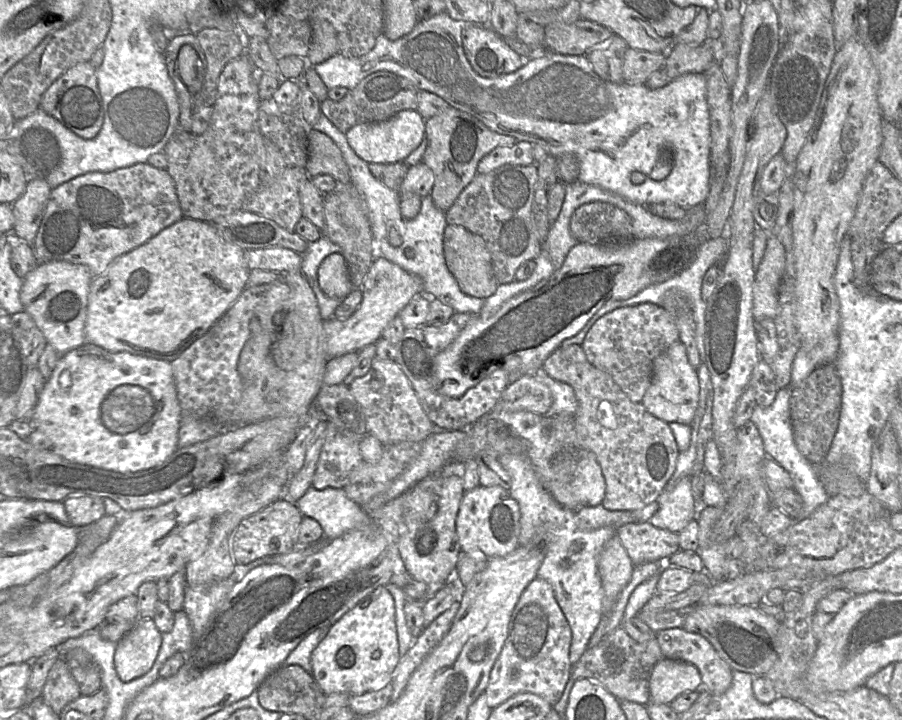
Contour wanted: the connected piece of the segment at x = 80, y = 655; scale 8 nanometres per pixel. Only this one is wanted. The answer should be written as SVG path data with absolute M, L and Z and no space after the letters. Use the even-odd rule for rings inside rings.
M74 648L61 656L75 679L80 694L93 695L102 688L101 670L93 656L82 648Z

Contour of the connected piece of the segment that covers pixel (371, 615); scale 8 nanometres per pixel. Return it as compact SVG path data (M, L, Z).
M381 585L329 628L311 655L311 674L324 694L358 695L391 683L399 659L395 602L387 588Z

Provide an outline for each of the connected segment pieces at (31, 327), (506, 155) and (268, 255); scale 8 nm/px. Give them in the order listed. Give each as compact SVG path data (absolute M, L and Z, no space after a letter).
M24 311L11 315L14 333L27 368L37 368L47 340L32 317Z
M517 141L510 147L497 147L485 155L479 162L477 173L487 174L503 165L530 165L534 163L532 144Z
M265 248L245 250L245 259L249 270L266 270L285 273L301 270L302 255L285 248Z

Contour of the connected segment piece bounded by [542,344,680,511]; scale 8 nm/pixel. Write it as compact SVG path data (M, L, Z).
M561 345L544 361L543 370L553 379L572 386L577 398L574 425L580 442L594 453L605 480L605 496L601 502L606 509L638 510L658 501L671 479L680 453L667 422L649 413L642 403L636 403L621 390L612 377L589 362L582 345Z

